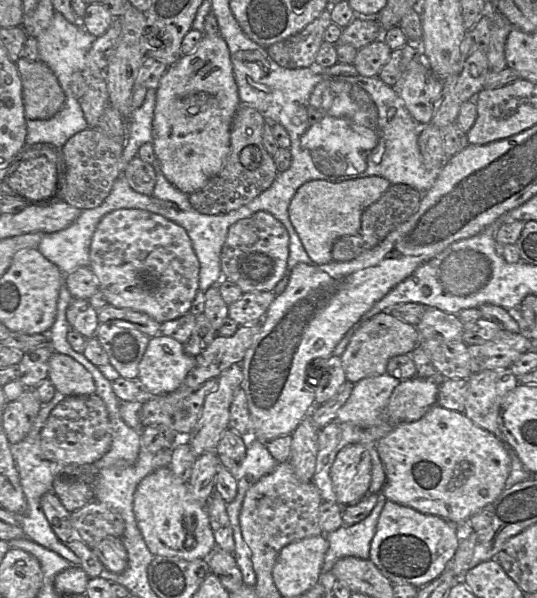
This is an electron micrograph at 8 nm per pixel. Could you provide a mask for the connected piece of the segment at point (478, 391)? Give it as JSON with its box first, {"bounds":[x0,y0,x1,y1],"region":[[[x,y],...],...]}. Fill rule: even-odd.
{"bounds":[464,369,519,442],"region":[[[489,369],[473,373],[468,379],[464,414],[478,426],[507,442],[498,424],[500,407],[519,384],[519,378],[506,369]]]}

